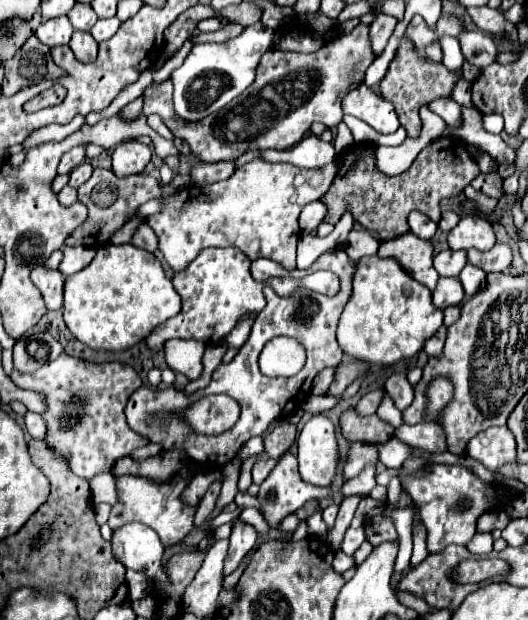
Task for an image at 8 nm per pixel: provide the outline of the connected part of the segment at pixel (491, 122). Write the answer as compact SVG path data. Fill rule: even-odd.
M483 116L485 130L491 134L501 134L504 128L504 119L501 116Z

